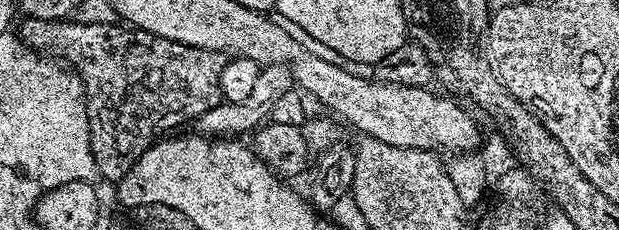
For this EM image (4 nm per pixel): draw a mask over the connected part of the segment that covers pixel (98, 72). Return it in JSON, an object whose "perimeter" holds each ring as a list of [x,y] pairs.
{"perimeter":[[[30,17],[22,21],[24,23],[17,28],[17,34],[28,47],[48,57],[58,57],[66,61],[84,79],[91,148],[102,178],[112,181],[123,179],[125,173],[133,169],[141,153],[145,153],[160,137],[166,136],[170,127],[179,127],[186,119],[198,120],[202,112],[224,102],[219,84],[225,64],[224,52],[197,49],[193,45],[169,41],[165,37],[157,37],[130,25],[114,27],[111,23],[71,23],[75,21]]]}

